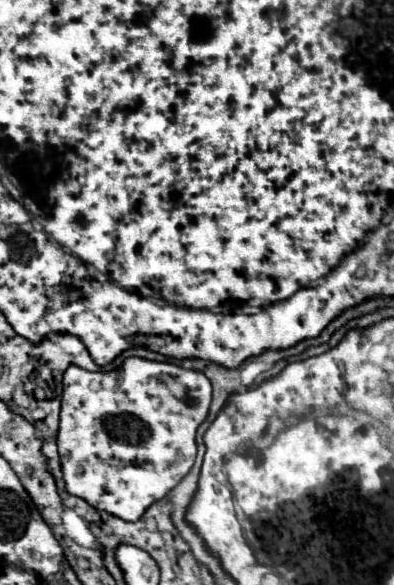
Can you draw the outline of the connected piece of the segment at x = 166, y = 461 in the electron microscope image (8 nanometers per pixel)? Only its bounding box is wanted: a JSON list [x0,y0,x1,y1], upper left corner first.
[57,357,209,521]

